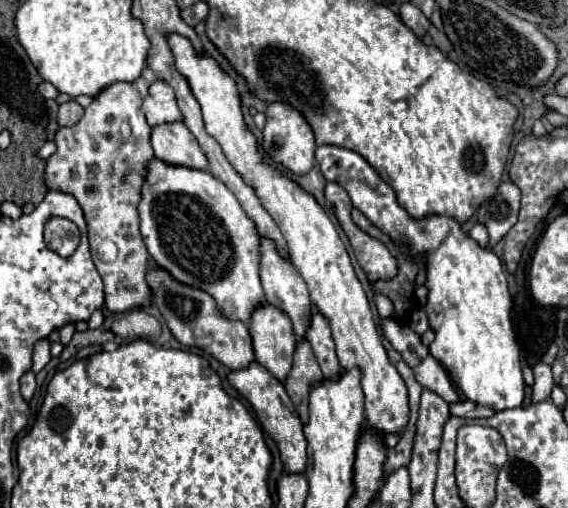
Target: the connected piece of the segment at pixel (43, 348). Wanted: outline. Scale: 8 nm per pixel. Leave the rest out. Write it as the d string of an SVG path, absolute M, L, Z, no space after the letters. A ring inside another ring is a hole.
M43 338L35 344L35 348L33 348L33 372L39 372L51 360L49 346L51 346L51 342L47 338Z

